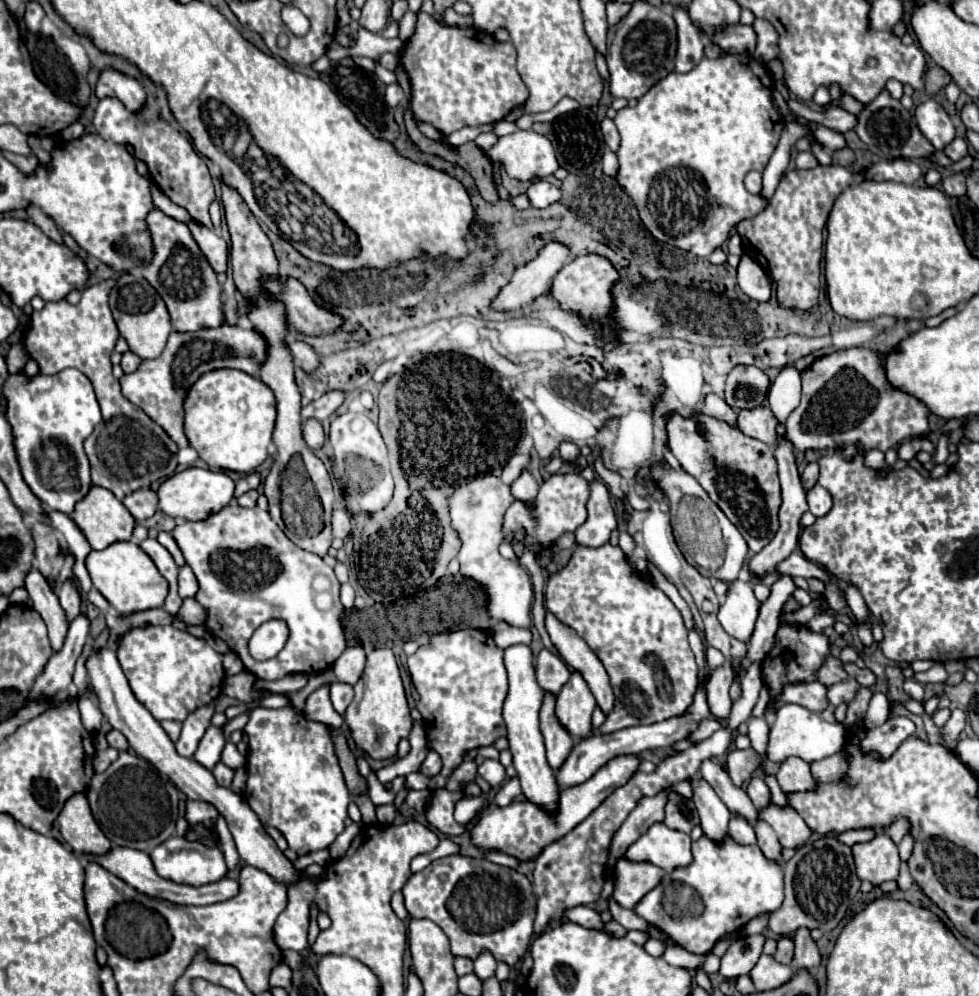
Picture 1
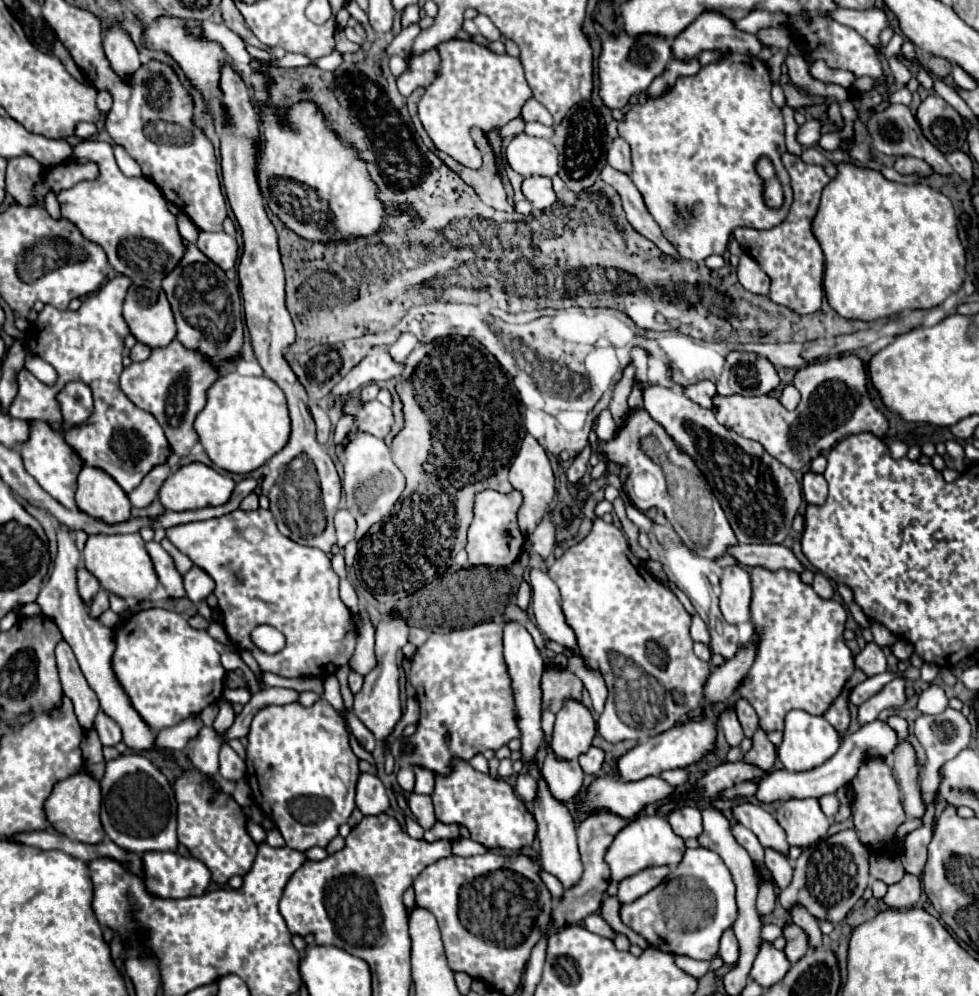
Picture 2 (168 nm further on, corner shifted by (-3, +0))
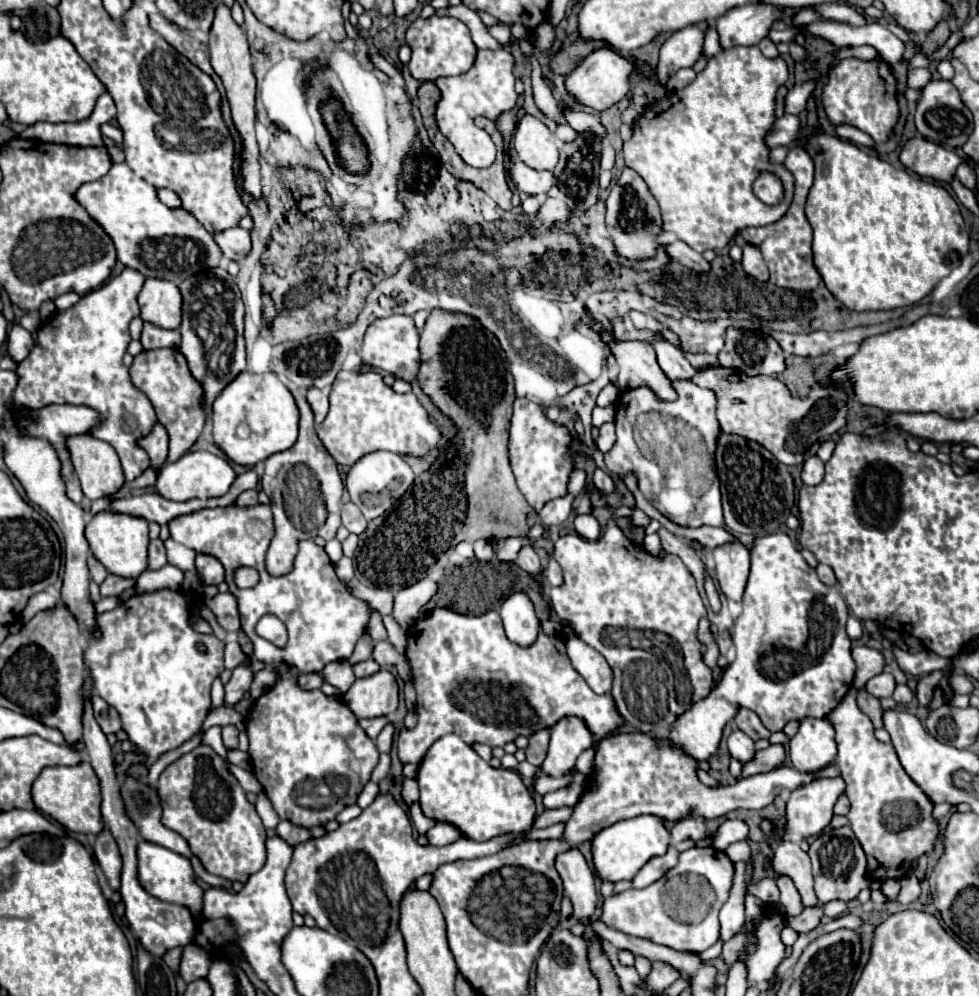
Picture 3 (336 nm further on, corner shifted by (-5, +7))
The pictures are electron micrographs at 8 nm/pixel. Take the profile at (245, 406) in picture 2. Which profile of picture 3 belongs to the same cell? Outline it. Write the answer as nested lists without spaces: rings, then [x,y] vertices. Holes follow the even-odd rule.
[[[241,372],[229,382],[211,406],[211,434],[229,460],[241,466],[255,466],[275,452],[283,452],[297,440],[299,410],[287,386],[277,374]]]

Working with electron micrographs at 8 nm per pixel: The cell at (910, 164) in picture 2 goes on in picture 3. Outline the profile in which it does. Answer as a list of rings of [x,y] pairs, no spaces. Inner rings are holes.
[[[921,136],[911,138],[903,146],[899,158],[901,164],[915,174],[943,182],[951,182],[955,168],[963,162],[963,158],[959,158],[953,150],[929,142]]]

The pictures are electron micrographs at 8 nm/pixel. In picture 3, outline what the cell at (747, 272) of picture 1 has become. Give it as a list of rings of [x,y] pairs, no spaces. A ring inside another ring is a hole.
[[[747,244],[743,248],[743,260],[741,260],[741,264],[743,264],[743,270],[749,276],[753,276],[755,280],[759,280],[759,282],[767,282],[769,280],[769,270],[767,270],[767,266],[763,262],[761,252],[755,246]]]

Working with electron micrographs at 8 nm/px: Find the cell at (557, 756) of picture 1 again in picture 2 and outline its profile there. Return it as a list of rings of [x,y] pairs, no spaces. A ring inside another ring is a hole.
[[[547,745],[547,757],[541,769],[541,777],[545,779],[551,795],[557,801],[569,803],[571,799],[575,799],[583,787],[583,769],[579,767],[579,763],[573,761],[557,761],[551,753],[551,747]]]

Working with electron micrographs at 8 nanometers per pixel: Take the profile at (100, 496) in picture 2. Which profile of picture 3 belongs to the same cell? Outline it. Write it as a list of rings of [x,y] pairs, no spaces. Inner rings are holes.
[[[73,436],[67,438],[71,462],[81,480],[83,494],[89,500],[111,498],[125,486],[125,476],[117,452],[97,438]]]

